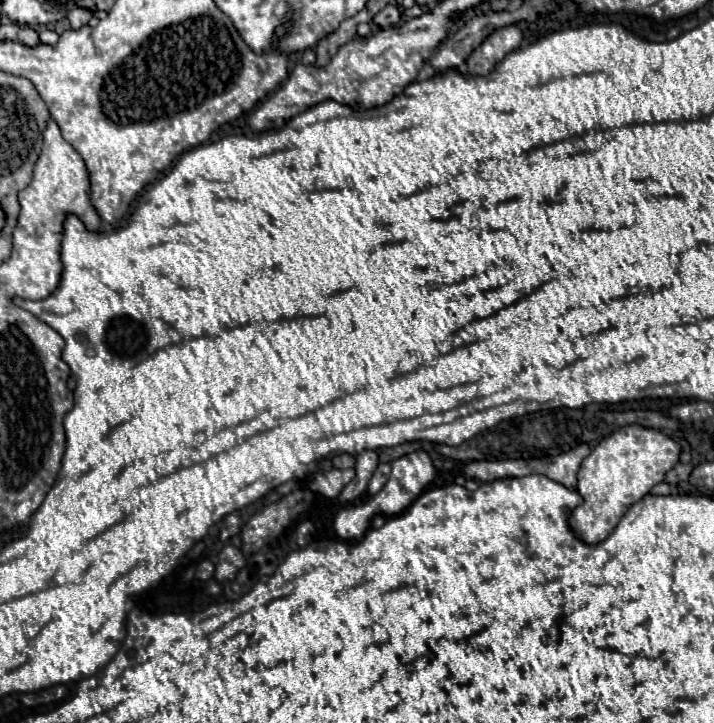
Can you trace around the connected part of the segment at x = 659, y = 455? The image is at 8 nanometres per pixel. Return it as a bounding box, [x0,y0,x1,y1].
[569,424,681,544]

